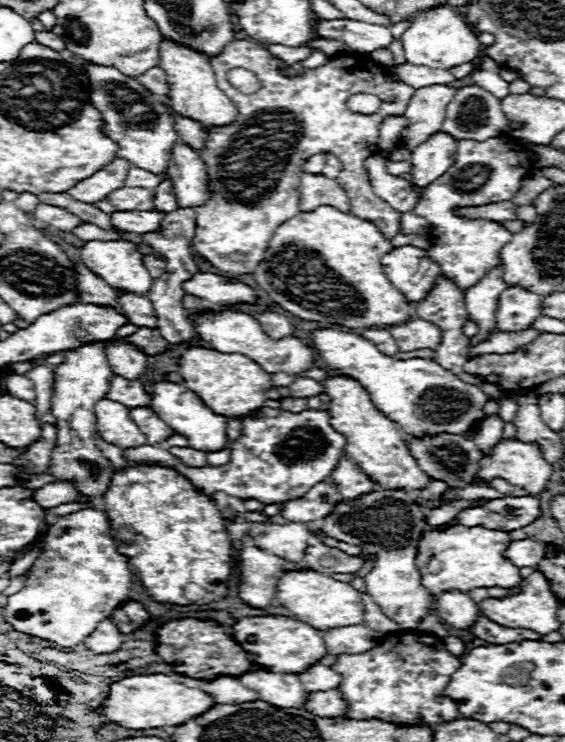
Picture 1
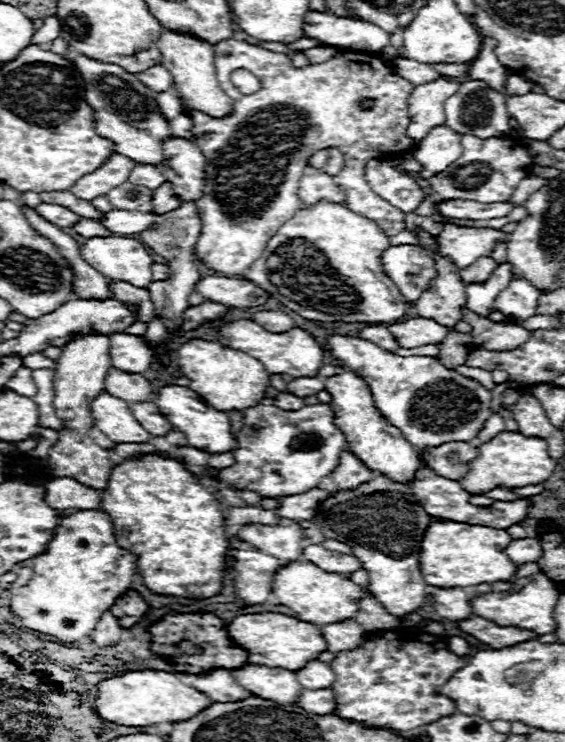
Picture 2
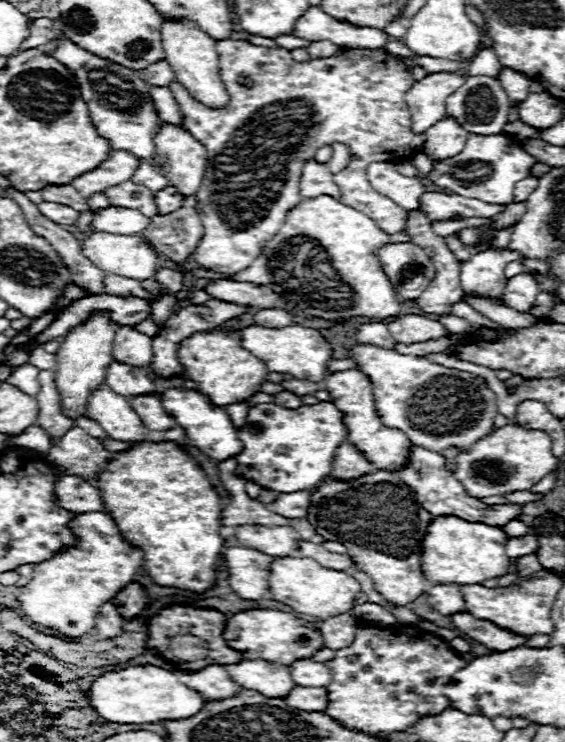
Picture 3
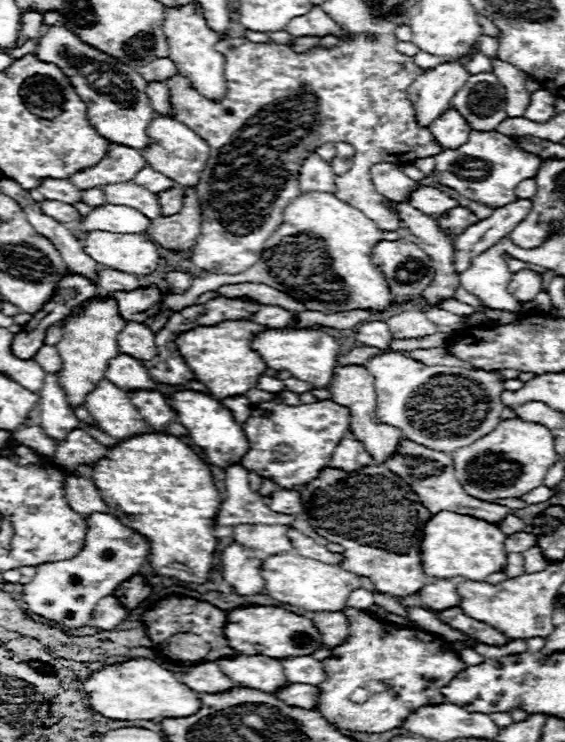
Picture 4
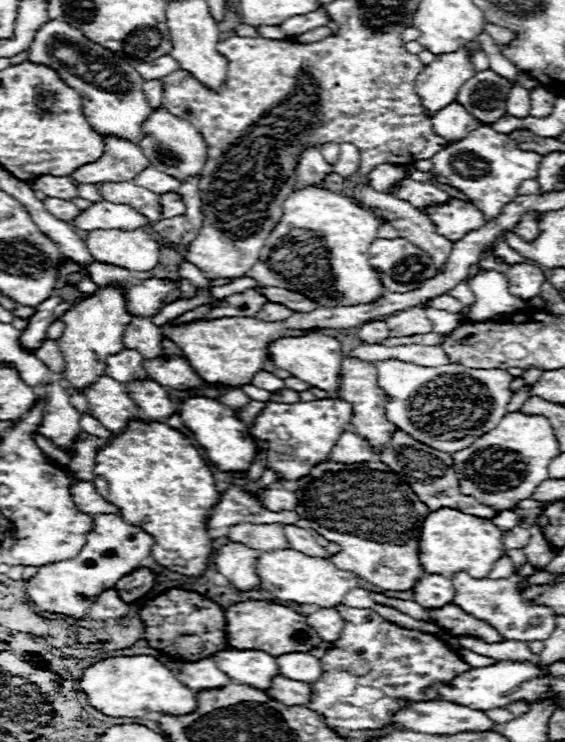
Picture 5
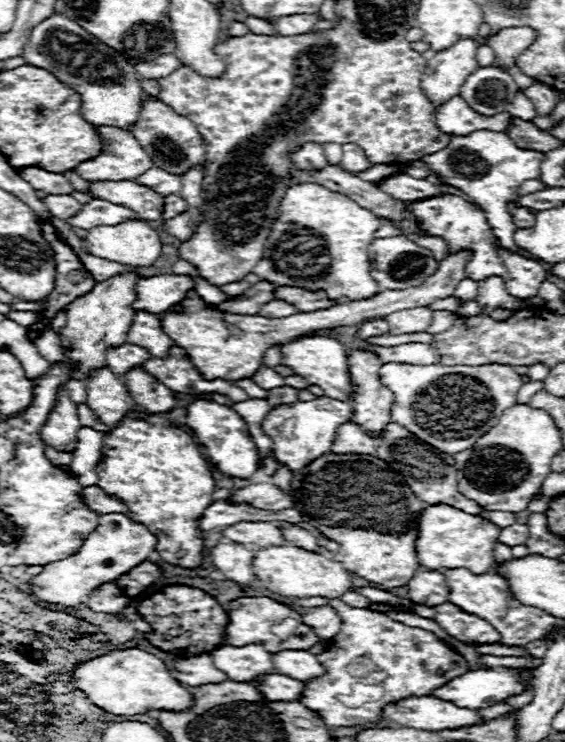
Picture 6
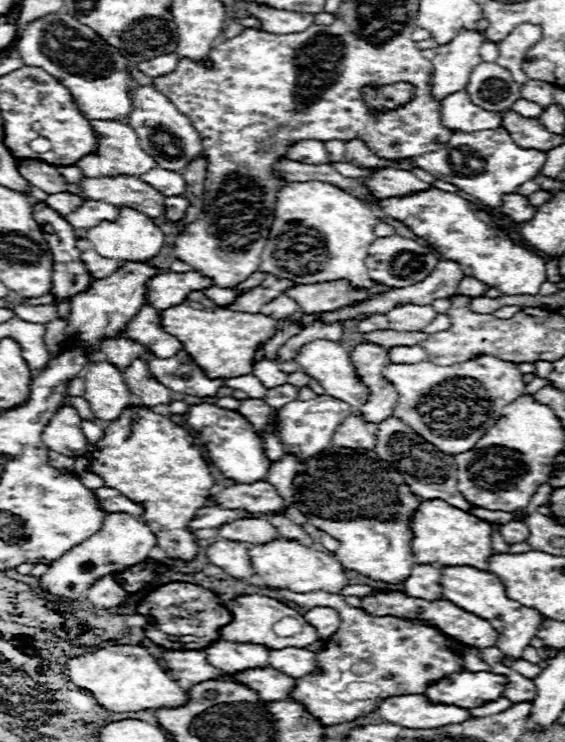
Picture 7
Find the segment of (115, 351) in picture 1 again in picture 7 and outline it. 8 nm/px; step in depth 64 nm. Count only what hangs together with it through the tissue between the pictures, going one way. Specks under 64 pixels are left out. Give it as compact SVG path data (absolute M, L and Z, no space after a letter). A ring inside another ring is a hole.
M144 304L138 310L138 314L128 322L126 336L130 336L132 340L138 340L138 344L144 344L156 356L174 356L180 350L184 350L178 338L162 330L158 320L158 310L154 310L150 304Z

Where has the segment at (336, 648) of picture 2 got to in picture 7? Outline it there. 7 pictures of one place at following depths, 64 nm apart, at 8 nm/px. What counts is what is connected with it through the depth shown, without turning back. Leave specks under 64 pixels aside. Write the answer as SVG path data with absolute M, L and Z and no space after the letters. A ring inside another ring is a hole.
M326 606L310 608L310 610L304 614L304 618L306 618L308 624L312 624L312 626L316 628L316 632L318 632L318 636L320 636L322 640L330 638L330 636L338 630L338 626L340 626L340 622L342 622L340 616L338 616L338 612L334 612L334 608L326 608Z

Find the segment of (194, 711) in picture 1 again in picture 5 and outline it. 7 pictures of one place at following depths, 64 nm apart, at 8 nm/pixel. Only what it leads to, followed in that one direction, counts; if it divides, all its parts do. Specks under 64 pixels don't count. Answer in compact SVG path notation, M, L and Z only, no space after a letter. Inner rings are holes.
M134 654L134 656L114 656L96 662L94 666L82 672L80 690L88 696L90 704L108 714L118 718L144 718L150 712L170 712L170 714L184 714L194 712L196 696L190 688L180 684L172 670L168 670L160 660L154 656Z

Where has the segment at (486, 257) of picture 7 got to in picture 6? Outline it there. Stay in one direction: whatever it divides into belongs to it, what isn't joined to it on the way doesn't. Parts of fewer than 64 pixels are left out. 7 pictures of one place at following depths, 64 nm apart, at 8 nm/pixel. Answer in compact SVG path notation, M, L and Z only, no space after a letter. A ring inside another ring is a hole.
M440 194L424 200L404 202L406 210L414 214L418 226L430 234L446 240L448 252L456 254L460 250L470 250L472 258L466 262L466 276L472 280L486 280L490 276L500 276L504 280L506 292L514 298L532 298L538 294L540 284L546 280L546 270L542 268L540 260L528 258L520 252L510 252L500 246L498 238L494 236L484 212L460 196L454 194Z

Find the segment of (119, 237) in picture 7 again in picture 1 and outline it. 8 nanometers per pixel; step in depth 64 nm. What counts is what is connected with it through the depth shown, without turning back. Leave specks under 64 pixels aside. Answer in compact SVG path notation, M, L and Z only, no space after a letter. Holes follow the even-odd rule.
M90 240L82 246L80 258L92 272L98 272L98 276L102 276L114 290L126 288L128 292L142 292L142 294L148 294L148 290L150 290L152 276L148 274L148 268L144 266L142 252L138 250L138 246L134 242L126 242L126 240Z

